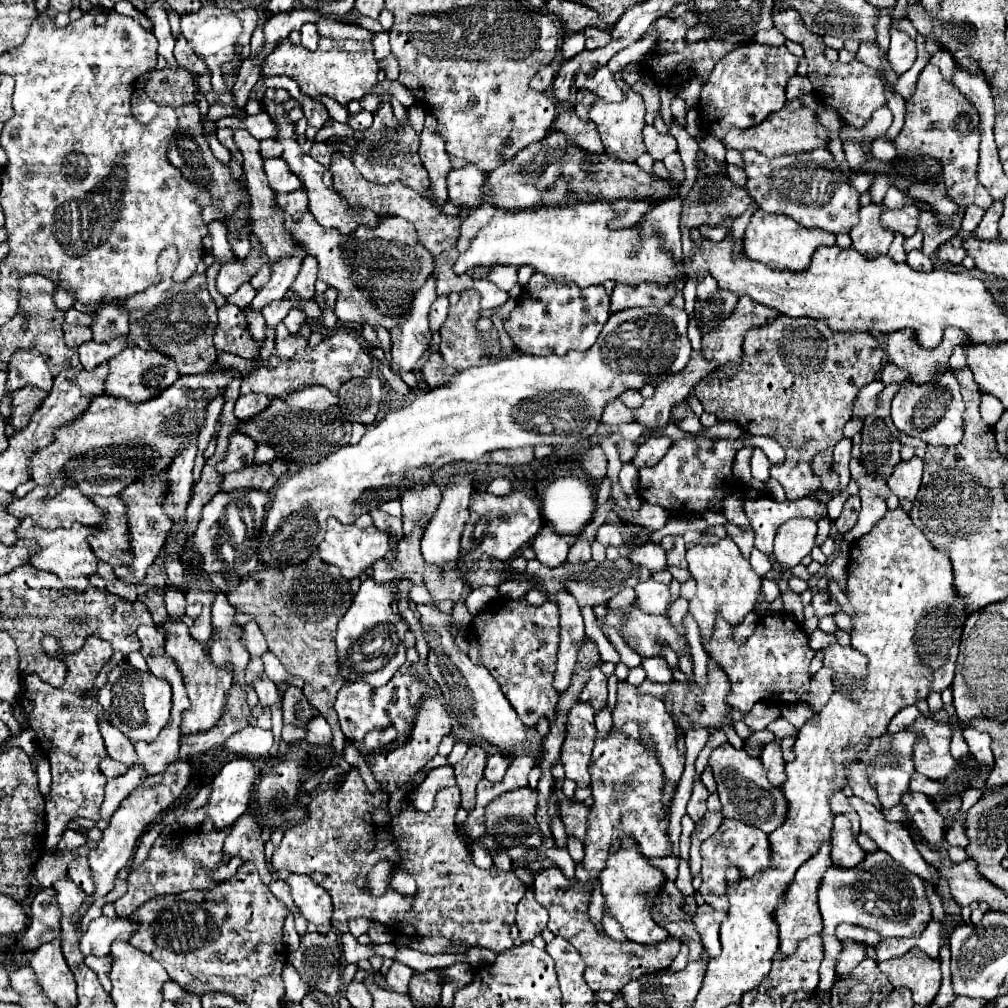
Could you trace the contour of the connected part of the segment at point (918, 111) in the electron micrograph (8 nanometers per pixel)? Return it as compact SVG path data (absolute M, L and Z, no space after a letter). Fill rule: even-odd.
M928 64L916 82L916 92L906 100L904 128L894 140L898 156L926 154L938 158L944 166L944 184L946 196L954 200L960 208L976 204L984 210L992 206L992 196L978 182L980 120L976 108L956 90L952 82L946 82L940 74L940 68Z

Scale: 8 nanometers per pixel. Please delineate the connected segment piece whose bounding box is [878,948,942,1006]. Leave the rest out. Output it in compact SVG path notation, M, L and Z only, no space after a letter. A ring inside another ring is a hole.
M910 948L904 956L878 964L894 988L910 988L914 1004L928 1006L940 990L940 960L930 958L920 948Z

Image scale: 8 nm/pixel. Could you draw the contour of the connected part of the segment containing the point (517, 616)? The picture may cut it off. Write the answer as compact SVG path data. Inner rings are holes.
M498 598L490 606L486 606L482 612L478 612L470 626L468 626L468 656L472 662L480 662L488 668L492 678L500 684L500 690L520 716L520 720L526 726L536 726L540 718L548 718L550 722L556 718L556 702L558 692L552 686L554 672L556 672L556 654L560 644L560 626L558 626L558 606L554 602L544 602L542 606L532 606L526 602L526 598Z

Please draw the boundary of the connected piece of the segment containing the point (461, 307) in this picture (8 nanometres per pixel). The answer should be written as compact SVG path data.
M464 290L456 304L450 304L448 318L440 328L440 354L448 366L460 370L478 366L484 356L484 342L474 324L480 318L480 294Z

